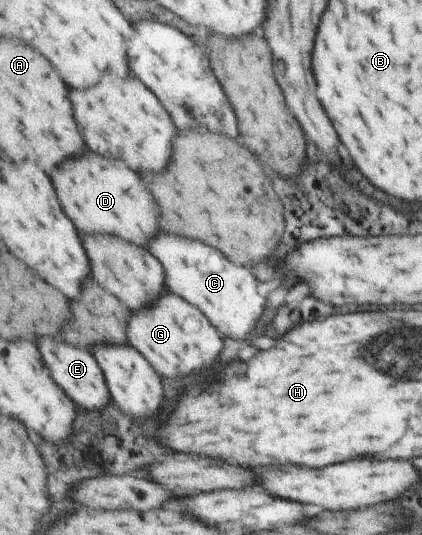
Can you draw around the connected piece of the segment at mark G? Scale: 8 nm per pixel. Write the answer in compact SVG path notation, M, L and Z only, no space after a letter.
M167 289L142 310L132 311L128 323L128 341L165 377L189 377L195 371L207 371L217 365L223 351L223 335L196 305Z

